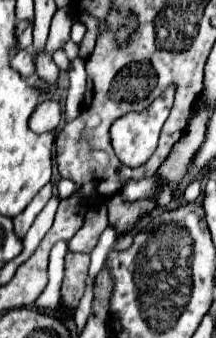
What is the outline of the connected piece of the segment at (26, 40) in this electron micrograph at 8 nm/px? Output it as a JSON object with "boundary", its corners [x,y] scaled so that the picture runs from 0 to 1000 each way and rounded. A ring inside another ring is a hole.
{"boundary":[[[83,62],[74,68],[74,115],[83,115],[83,145],[139,139],[148,133],[148,68]]]}

